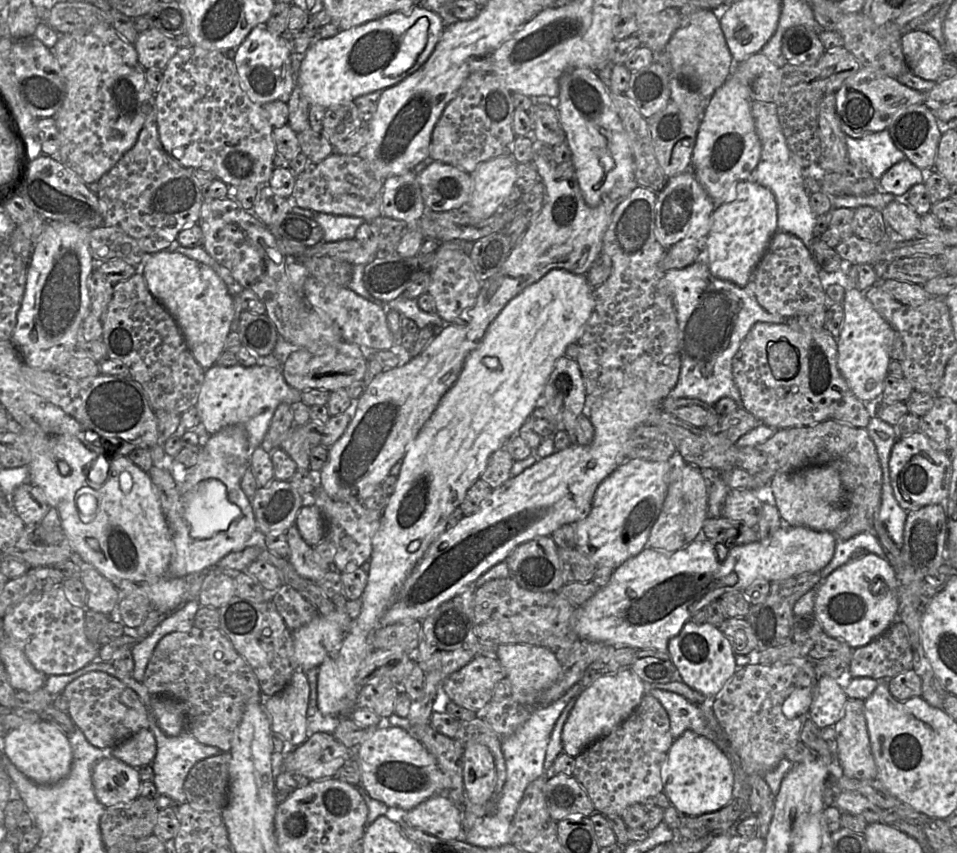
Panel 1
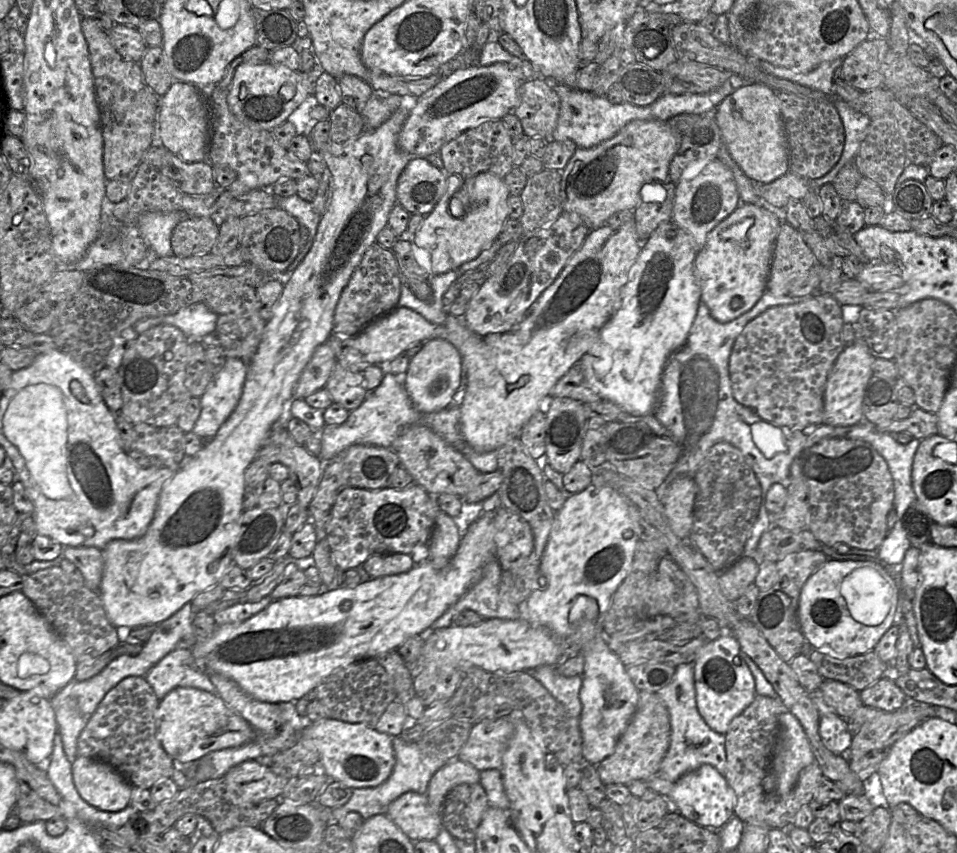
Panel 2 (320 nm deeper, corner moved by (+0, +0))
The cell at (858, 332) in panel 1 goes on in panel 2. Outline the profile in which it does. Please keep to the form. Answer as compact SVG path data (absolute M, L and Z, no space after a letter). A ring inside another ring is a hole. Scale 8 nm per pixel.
M855 340L847 345L833 364L824 391L824 424L830 426L851 426L864 420L863 399L867 384L874 372L872 355L864 340Z

